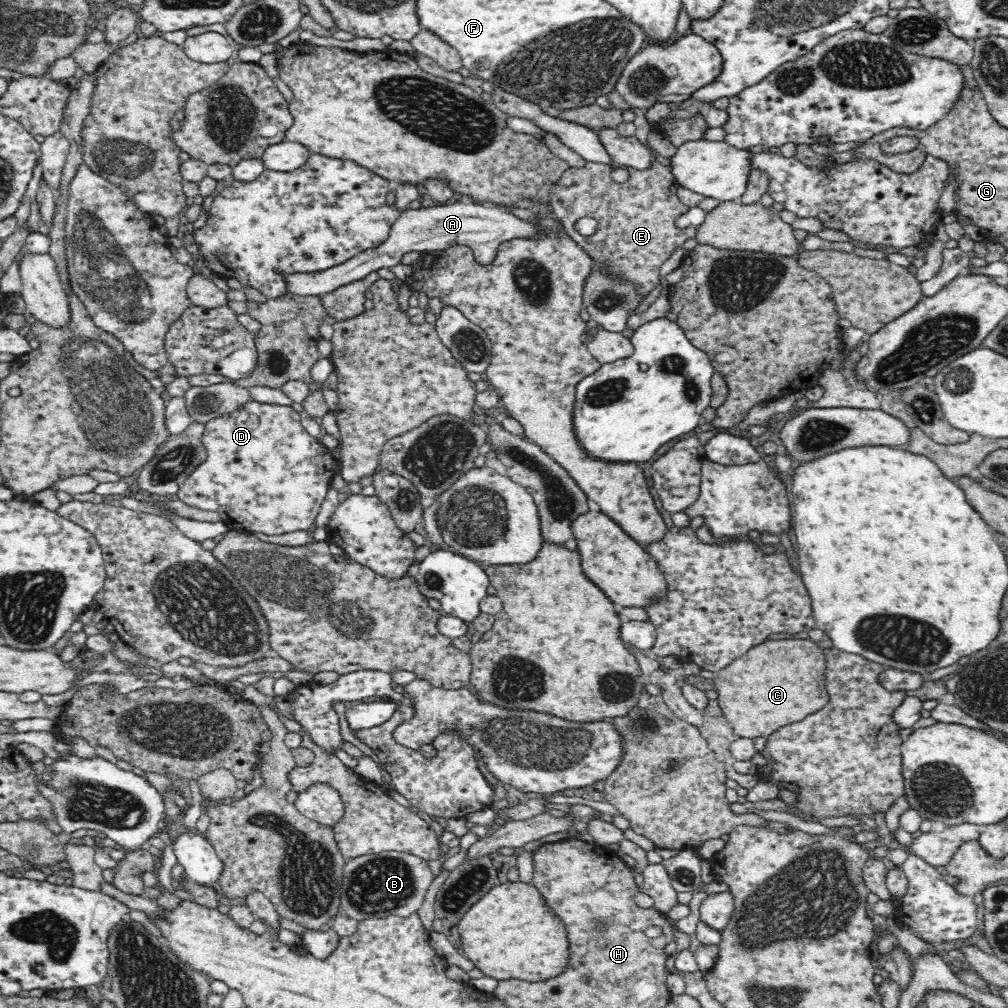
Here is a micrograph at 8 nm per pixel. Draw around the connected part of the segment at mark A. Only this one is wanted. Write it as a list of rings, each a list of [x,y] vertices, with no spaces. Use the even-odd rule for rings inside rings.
[[[468,201],[437,204],[427,202],[417,210],[405,209],[393,222],[388,239],[377,248],[367,249],[349,258],[342,265],[322,270],[318,273],[290,274],[286,278],[287,290],[299,296],[321,296],[328,294],[340,286],[351,284],[382,268],[392,268],[401,264],[401,258],[406,252],[434,252],[450,249],[455,245],[470,247],[479,264],[488,265],[495,260],[496,251],[502,242],[514,238],[536,237],[538,232],[544,232],[545,227],[520,220],[496,208],[494,204],[476,204]]]

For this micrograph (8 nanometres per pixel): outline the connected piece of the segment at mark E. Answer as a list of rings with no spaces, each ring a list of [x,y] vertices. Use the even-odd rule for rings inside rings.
[[[652,160],[648,168],[638,170],[633,166],[629,168],[629,179],[624,184],[617,184],[610,177],[613,164],[602,164],[601,162],[588,162],[580,168],[568,167],[562,172],[558,182],[552,184],[548,194],[553,212],[561,222],[563,228],[571,239],[582,247],[593,259],[594,269],[601,270],[601,274],[607,274],[609,278],[616,281],[630,283],[636,287],[639,293],[646,297],[660,282],[660,269],[670,258],[674,250],[681,248],[697,234],[696,226],[678,228],[676,220],[689,211],[689,207],[683,204],[676,195],[680,184],[674,180],[670,168],[662,165],[659,161]],[[590,217],[598,222],[598,230],[591,236],[581,236],[574,229],[574,224],[580,218]]]

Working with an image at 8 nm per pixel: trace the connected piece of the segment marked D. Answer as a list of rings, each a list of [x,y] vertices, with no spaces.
[[[250,401],[228,414],[222,414],[222,416],[205,422],[202,445],[206,449],[206,458],[184,480],[184,485],[180,486],[178,492],[176,492],[178,498],[188,506],[220,513],[221,520],[232,531],[243,531],[244,533],[262,532],[262,534],[276,536],[276,534],[286,534],[296,530],[305,531],[308,528],[312,528],[312,524],[315,524],[314,518],[316,518],[316,514],[320,510],[320,504],[324,502],[326,492],[331,487],[332,478],[337,474],[337,467],[335,458],[330,453],[330,449],[324,446],[319,439],[310,436],[302,427],[300,423],[302,416],[303,414],[298,413],[291,406]]]

